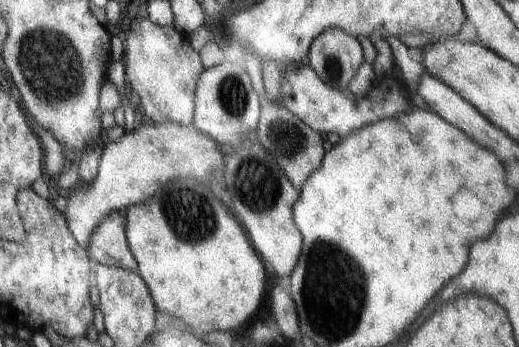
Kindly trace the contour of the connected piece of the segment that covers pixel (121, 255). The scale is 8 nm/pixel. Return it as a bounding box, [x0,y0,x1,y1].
[88,211,140,272]

